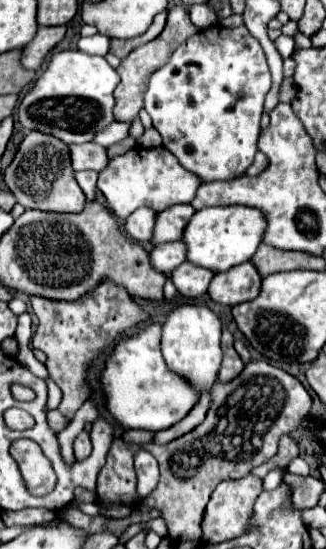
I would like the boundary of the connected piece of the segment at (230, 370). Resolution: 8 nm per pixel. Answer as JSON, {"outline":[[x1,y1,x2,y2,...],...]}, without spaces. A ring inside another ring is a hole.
{"outline":[[228,331,222,333,222,351,224,351,224,361,222,361,222,369,218,373,218,381,230,381,234,377,240,375,240,371,244,369,244,363,240,359,240,355,236,353,236,349,232,347,234,339]]}

